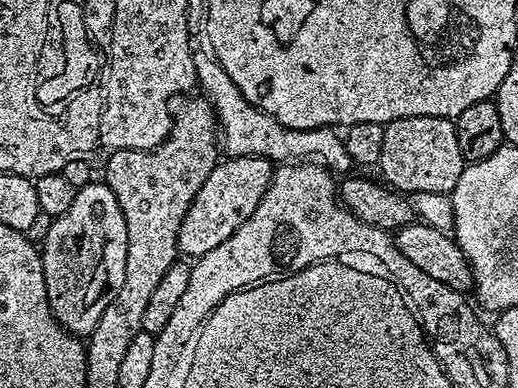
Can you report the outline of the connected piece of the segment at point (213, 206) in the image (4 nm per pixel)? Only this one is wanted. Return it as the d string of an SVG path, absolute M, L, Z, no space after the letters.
M260 157L223 158L208 173L204 185L200 185L200 193L188 205L188 213L184 213L184 221L180 221L178 234L178 250L183 256L196 260L204 253L216 249L223 241L228 241L236 229L240 229L256 213L260 201L274 176L274 167L269 159Z

